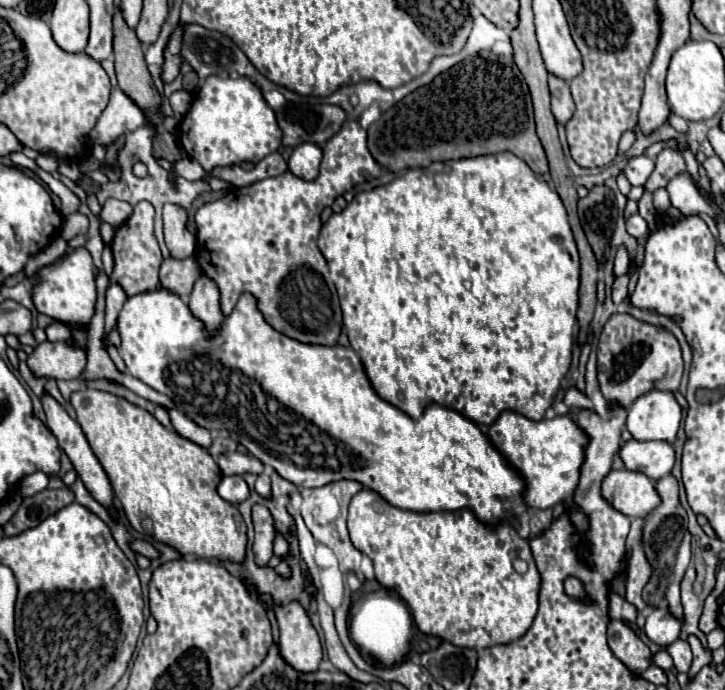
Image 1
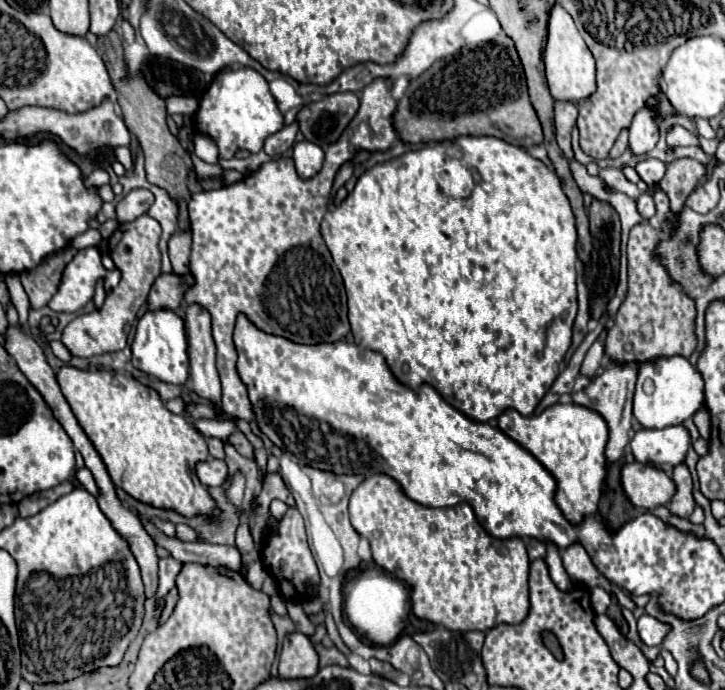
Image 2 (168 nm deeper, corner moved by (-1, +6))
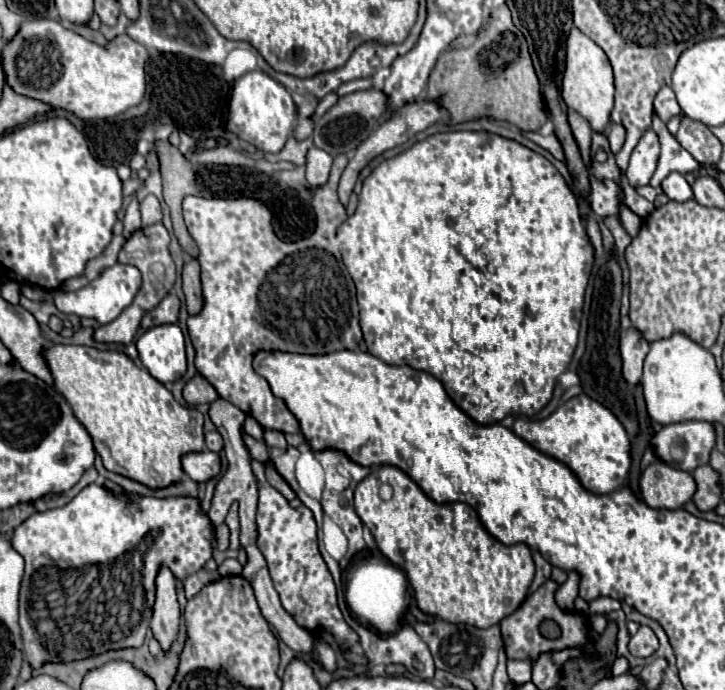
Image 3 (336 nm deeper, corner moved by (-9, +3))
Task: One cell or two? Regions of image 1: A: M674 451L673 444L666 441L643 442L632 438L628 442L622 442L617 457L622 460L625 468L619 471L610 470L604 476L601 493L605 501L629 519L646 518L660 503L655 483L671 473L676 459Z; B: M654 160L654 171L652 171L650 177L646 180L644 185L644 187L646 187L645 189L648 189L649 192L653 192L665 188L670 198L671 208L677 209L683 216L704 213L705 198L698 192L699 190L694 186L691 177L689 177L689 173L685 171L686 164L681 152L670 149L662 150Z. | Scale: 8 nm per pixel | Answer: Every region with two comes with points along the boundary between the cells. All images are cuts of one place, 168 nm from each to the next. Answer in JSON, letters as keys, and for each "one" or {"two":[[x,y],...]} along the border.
{"A":{"two":[[624,468],[642,472],[654,484]]},"B":{"two":[[684,170],[677,173],[666,184],[666,187]]}}

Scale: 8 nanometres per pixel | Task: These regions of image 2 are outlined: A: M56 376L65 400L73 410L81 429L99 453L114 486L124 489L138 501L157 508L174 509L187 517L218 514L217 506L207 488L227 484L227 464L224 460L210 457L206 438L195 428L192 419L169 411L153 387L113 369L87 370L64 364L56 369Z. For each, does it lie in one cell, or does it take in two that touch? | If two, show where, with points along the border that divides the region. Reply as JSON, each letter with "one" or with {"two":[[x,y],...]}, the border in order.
{"A":{"two":[[209,457],[199,460],[194,465],[198,480],[206,488]]}}

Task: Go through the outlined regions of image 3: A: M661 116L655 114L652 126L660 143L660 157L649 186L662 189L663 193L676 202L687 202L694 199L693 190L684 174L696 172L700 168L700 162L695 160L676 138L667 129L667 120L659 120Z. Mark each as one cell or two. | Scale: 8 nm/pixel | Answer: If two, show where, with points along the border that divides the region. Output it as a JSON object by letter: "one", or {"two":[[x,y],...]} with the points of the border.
{"A":{"two":[[683,175],[678,171],[671,171],[660,182],[660,186]]}}

